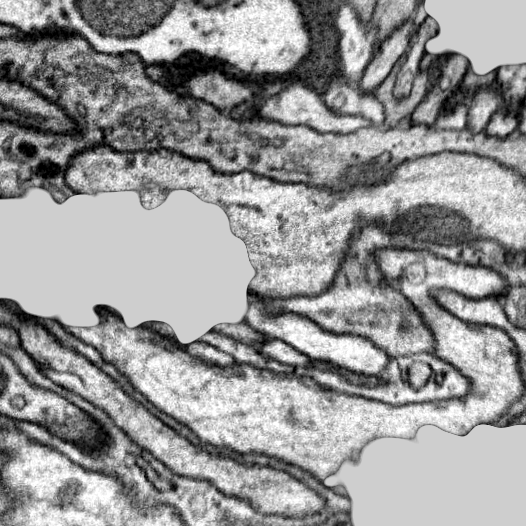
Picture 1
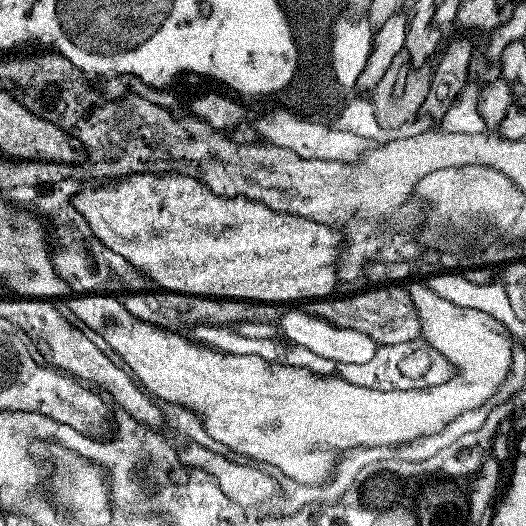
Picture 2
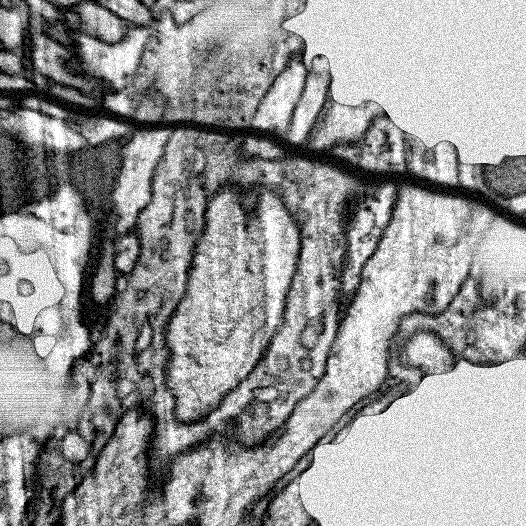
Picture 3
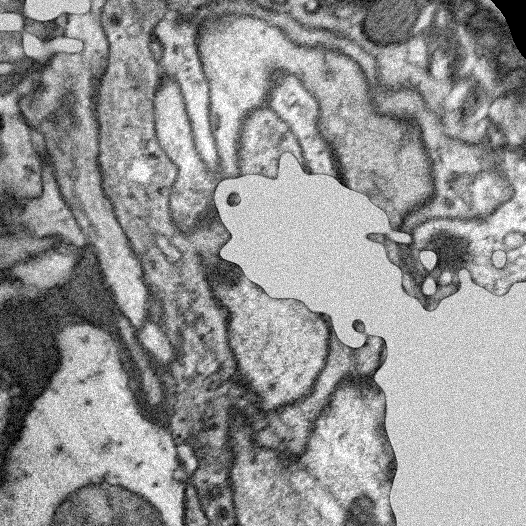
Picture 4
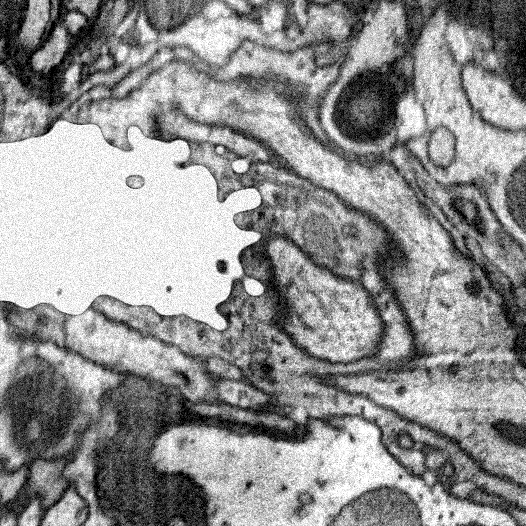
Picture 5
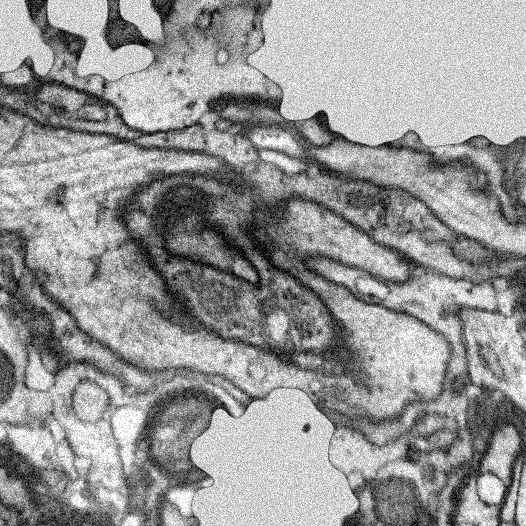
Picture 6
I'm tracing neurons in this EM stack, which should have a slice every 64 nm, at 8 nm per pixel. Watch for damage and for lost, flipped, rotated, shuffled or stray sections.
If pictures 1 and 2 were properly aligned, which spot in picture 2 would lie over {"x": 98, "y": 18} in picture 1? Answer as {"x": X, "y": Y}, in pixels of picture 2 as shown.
{"x": 84, "y": 30}

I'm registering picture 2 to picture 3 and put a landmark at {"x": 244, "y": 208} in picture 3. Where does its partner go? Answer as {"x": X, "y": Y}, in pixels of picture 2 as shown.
{"x": 303, "y": 256}

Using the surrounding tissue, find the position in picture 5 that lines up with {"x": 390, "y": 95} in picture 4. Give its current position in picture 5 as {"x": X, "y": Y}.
{"x": 224, "y": 51}

